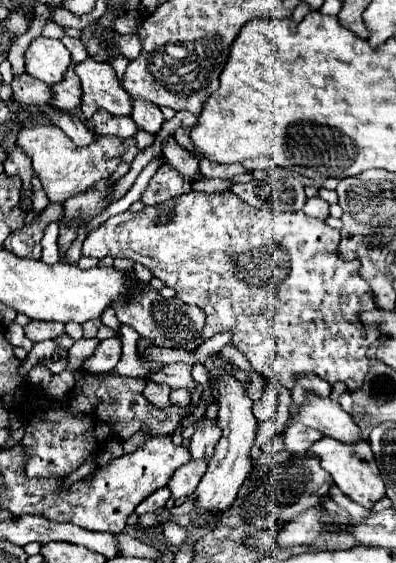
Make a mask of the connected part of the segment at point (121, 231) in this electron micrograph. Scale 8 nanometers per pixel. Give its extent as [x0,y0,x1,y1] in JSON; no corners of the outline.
[82,190,378,392]

